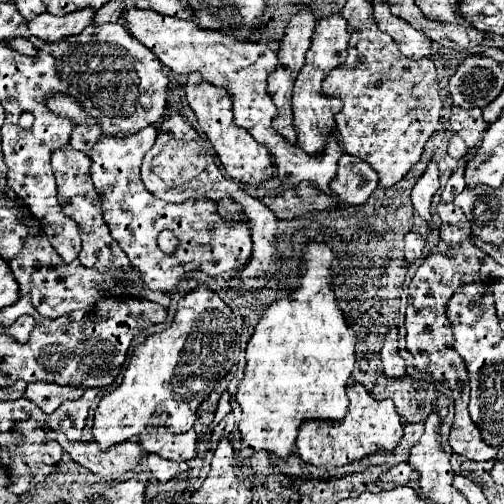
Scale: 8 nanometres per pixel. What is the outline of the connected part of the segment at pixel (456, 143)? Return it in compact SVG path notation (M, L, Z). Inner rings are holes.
M454 135L454 137L450 139L450 143L448 143L448 153L450 153L454 159L462 159L462 157L468 153L468 147L466 147L466 143L462 141L462 137Z

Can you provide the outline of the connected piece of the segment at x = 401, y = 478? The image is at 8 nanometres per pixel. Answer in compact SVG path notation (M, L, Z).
M400 463L398 467L392 467L390 473L386 473L386 475L388 475L390 481L394 481L394 483L402 483L402 485L418 477L418 473L416 473L408 463Z

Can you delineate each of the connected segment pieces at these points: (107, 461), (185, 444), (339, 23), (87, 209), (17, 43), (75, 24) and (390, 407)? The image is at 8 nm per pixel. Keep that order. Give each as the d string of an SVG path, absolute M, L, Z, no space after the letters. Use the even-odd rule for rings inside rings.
M46 429L46 435L52 441L58 441L62 449L82 467L92 473L100 473L104 479L118 479L122 473L134 469L142 457L142 447L138 443L120 443L112 445L112 449L100 451L96 441L70 441L64 431Z
M152 429L140 437L140 443L148 453L158 453L164 459L186 461L196 455L196 433L192 429L178 435L168 433L168 429Z
M330 15L322 17L316 23L312 45L306 53L306 63L300 69L300 75L294 81L294 91L292 91L292 111L294 111L294 129L296 129L296 143L306 151L306 153L320 153L324 149L324 143L328 135L332 133L334 127L334 115L342 109L342 101L338 97L328 97L322 93L322 81L324 77L340 67L346 59L346 45L348 45L348 31L346 31L346 21L340 15Z
M70 145L54 151L52 169L54 169L56 185L58 185L58 203L62 205L62 211L78 223L80 237L82 237L82 251L80 251L78 259L84 267L92 267L98 271L106 271L110 267L126 269L126 267L130 267L130 261L128 261L126 253L120 249L120 245L112 239L110 229L108 229L106 221L102 219L100 195L96 193L96 189L90 181L90 165L92 165L92 159L80 151L72 149Z
M14 37L14 39L10 39L10 45L12 45L16 51L24 53L24 55L36 55L34 45L32 45L28 39L24 39L24 37Z
M80 9L62 17L40 13L40 17L34 17L28 23L28 29L30 29L30 35L46 43L56 43L56 41L62 41L64 37L80 35L82 29L90 25L92 15L94 15L94 9Z
M360 383L348 385L346 391L350 397L350 407L344 421L304 421L304 425L300 425L296 453L302 457L302 461L316 467L334 467L346 465L368 453L376 453L378 449L392 451L398 445L404 427L394 403L390 399L376 401Z

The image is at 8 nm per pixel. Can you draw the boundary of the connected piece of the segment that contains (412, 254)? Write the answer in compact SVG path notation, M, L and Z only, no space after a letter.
M410 231L406 237L404 237L404 253L405 259L414 263L416 259L420 259L424 255L424 247L426 247L426 237L420 235L420 233L414 233Z

